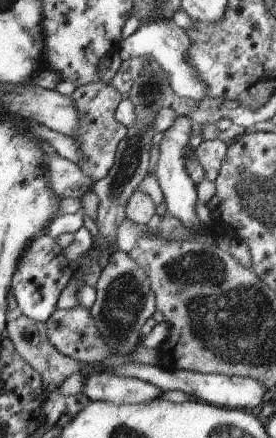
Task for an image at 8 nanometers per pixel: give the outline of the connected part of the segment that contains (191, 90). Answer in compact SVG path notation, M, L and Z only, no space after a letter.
M154 17L151 21L139 23L138 28L132 34L125 39L120 39L118 43L119 58L121 61L150 55L164 69L164 73L168 77L169 87L175 95L184 97L184 99L192 99L195 102L198 102L202 97L206 96L204 83L198 79L198 75L194 73L194 69L184 59L184 53L186 53L190 41L188 41L184 30L180 29L172 19Z

